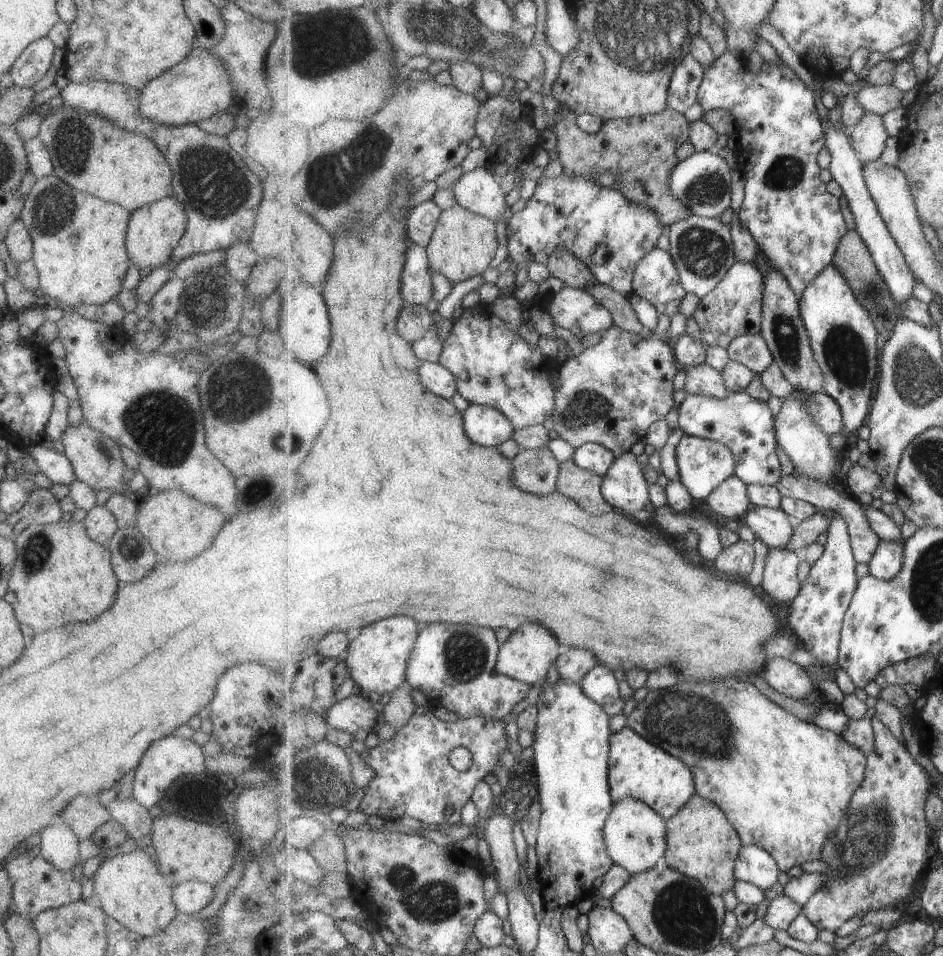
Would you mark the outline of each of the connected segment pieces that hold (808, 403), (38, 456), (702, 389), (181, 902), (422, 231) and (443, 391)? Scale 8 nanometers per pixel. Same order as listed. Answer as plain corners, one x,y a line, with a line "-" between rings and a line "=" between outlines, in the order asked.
827,393
804,396
804,405
812,419
828,434
833,436
844,429
841,405
=
41,444
29,446
26,451
34,459
40,472
43,472
52,483
69,486
77,480
70,460
67,460
63,453
59,453
55,449
47,449
=
706,362
685,368
688,379
684,390
687,393
725,398
732,391
727,388
723,373
=
188,880
172,887
172,901
177,912
195,915
213,900
213,887
200,880
=
433,199
413,207
408,218
408,238
427,248
443,211
=
421,360
419,372
422,383
431,392
450,401
457,394
456,376
444,364

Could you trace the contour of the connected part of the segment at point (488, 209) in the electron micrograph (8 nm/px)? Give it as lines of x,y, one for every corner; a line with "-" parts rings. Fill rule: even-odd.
484,167
463,173
452,186
457,202
467,210
497,219
509,211
499,181

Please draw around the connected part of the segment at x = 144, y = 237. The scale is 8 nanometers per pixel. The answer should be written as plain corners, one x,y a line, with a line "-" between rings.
173,194
131,211
125,237
130,264
139,268
149,268
149,266
155,268
159,265
165,265
172,256
173,248
185,232
185,225
184,208

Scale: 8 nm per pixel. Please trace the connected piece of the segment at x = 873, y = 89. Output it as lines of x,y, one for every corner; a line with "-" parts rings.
894,84
891,85
867,85
856,95
859,104
863,105
866,112
887,114
889,110
901,106
903,91

